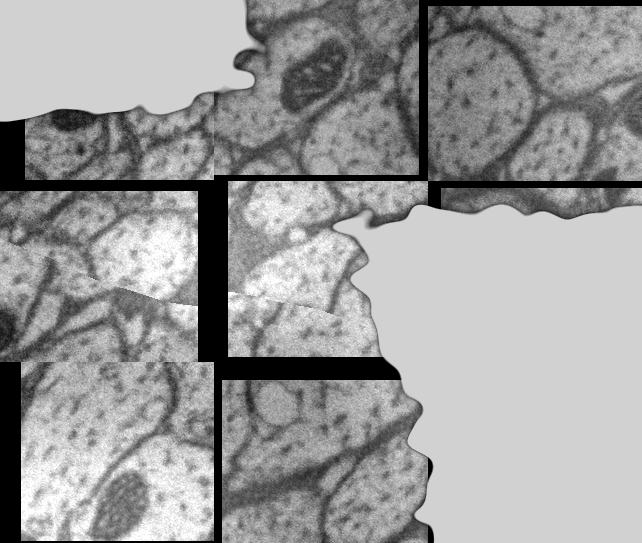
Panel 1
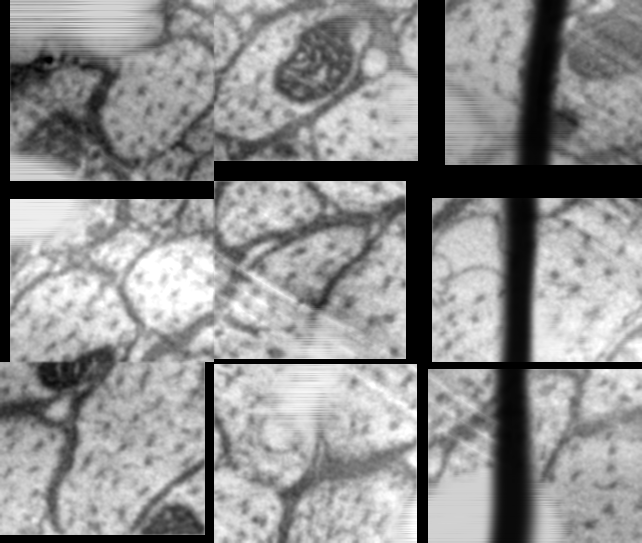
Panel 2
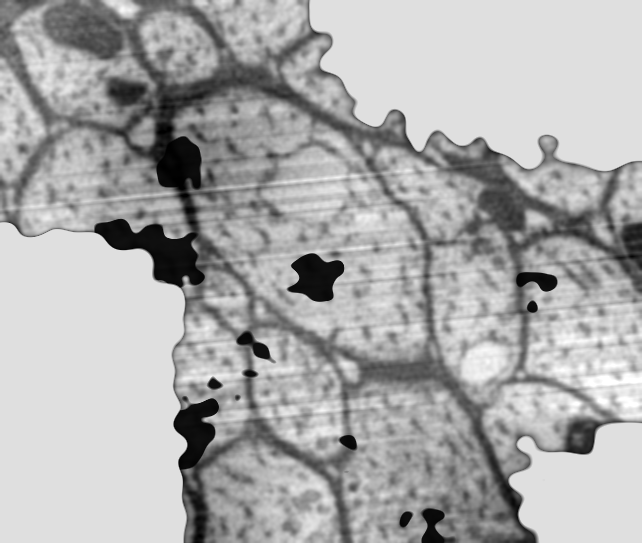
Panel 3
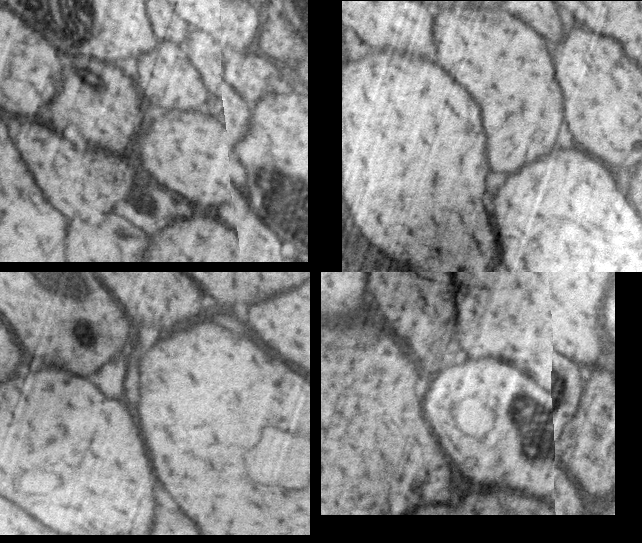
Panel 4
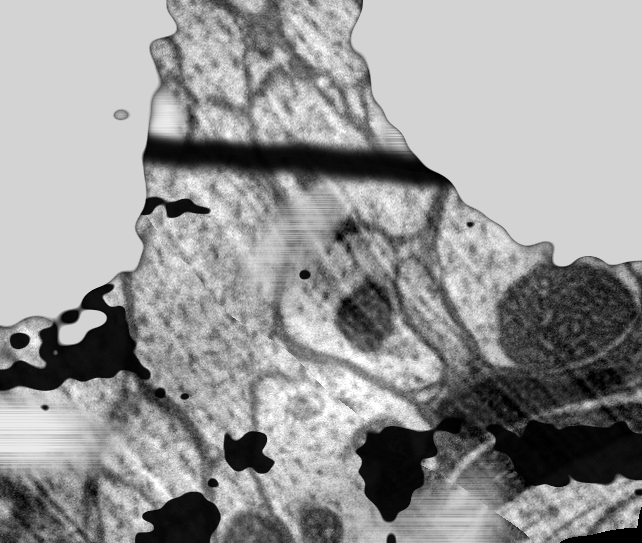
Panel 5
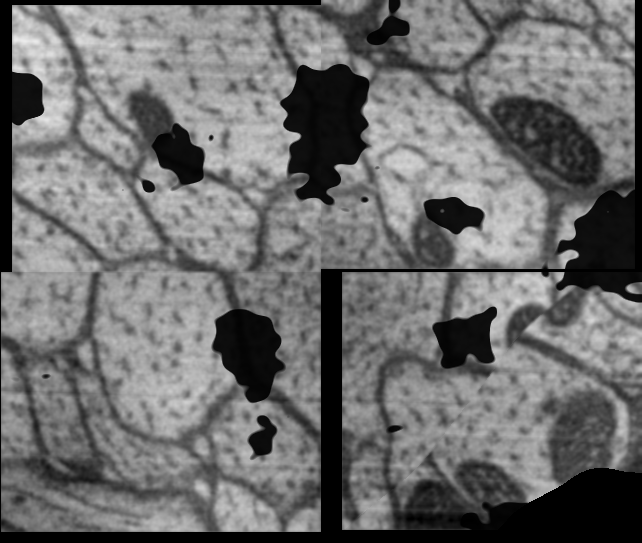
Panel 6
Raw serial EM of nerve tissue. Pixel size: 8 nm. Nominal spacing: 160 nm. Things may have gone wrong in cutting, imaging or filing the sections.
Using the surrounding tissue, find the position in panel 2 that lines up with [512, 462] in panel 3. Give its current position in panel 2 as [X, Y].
[261, 532]

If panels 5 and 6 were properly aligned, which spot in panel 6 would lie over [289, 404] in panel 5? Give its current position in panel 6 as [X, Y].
[429, 415]

